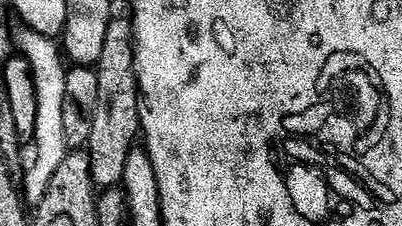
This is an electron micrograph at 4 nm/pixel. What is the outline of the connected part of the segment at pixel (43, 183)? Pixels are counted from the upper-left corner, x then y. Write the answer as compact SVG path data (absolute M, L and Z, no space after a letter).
M22 30L18 36L17 51L25 56L29 62L36 86L36 130L34 131L32 147L38 151L38 157L35 158L34 165L26 172L24 200L27 205L37 206L48 194L52 174L56 174L57 168L64 162L68 151L64 138L64 102L66 101L64 82L68 68L64 63L64 56L59 45L51 37L44 34Z

